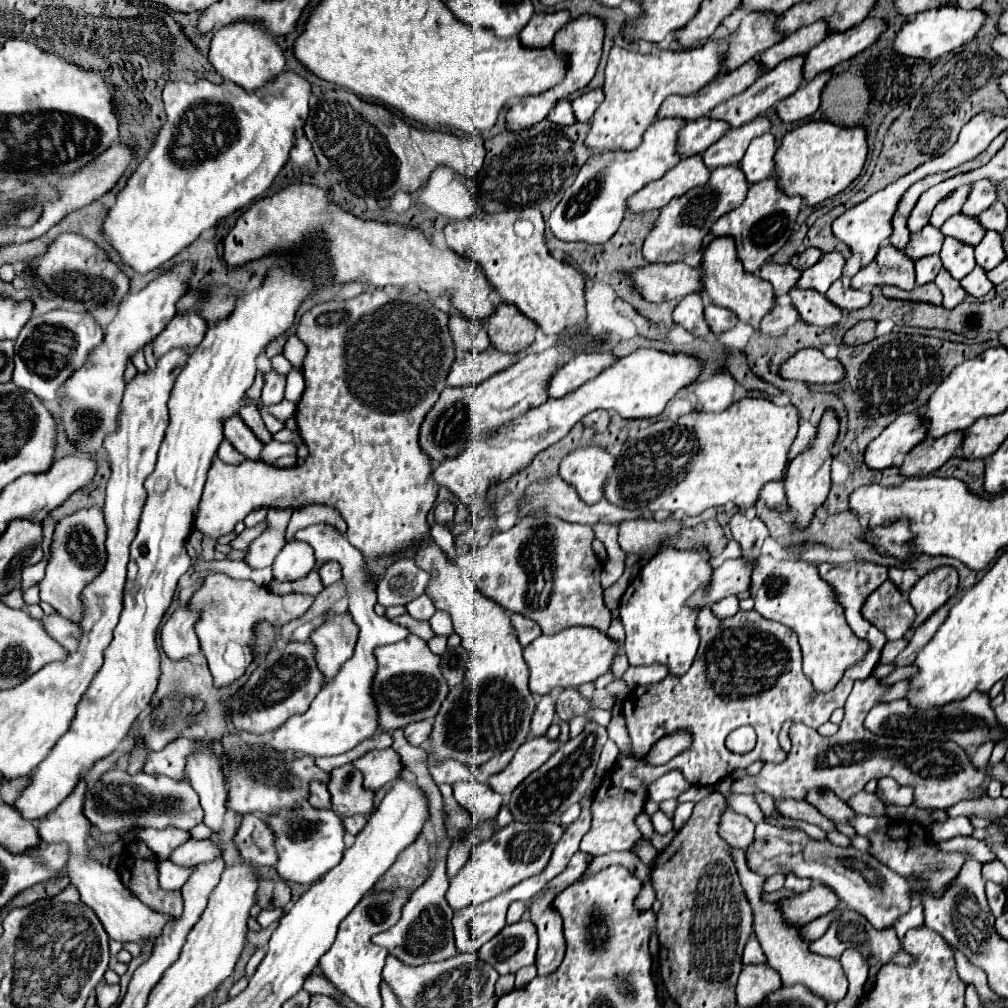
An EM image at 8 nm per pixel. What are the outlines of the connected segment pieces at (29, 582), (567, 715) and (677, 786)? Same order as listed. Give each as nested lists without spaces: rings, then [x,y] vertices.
[[[41,561],[41,563],[37,563],[35,567],[29,566],[23,569],[21,591],[27,591],[29,587],[37,585],[37,583],[43,579],[43,575],[45,575],[45,565],[47,565],[47,561]]]
[[[563,689],[555,701],[555,711],[559,719],[573,719],[591,711],[591,703],[585,701],[575,689]]]
[[[671,771],[663,775],[661,779],[657,779],[653,785],[649,785],[649,795],[653,797],[653,801],[661,803],[665,799],[677,799],[679,793],[687,791],[689,787],[691,785],[683,781],[683,775],[679,771]]]

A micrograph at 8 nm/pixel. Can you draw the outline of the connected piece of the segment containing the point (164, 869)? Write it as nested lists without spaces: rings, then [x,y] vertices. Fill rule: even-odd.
[[[159,861],[159,887],[163,891],[175,891],[181,889],[181,885],[187,881],[187,875],[191,875],[193,867],[179,867],[171,861]]]

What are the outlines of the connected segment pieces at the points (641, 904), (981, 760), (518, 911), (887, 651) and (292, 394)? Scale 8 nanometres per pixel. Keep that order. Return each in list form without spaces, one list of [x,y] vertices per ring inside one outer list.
[[[649,885],[649,889],[643,889],[643,891],[639,893],[639,897],[635,899],[635,909],[637,909],[637,911],[651,909],[653,901],[655,901],[655,891],[653,891],[653,885]]]
[[[993,741],[983,743],[983,745],[977,749],[977,753],[971,757],[973,765],[975,765],[975,767],[979,767],[979,769],[983,769],[983,765],[987,765],[987,761],[989,761],[989,757],[991,757],[991,751],[993,751],[993,748]]]
[[[515,901],[515,905],[511,905],[511,909],[507,911],[507,923],[521,921],[523,915],[525,915],[525,911],[527,911],[527,905],[521,903],[521,901]]]
[[[901,638],[895,641],[887,641],[883,647],[879,659],[881,664],[889,664],[907,646],[908,640]]]
[[[291,369],[291,371],[287,373],[285,399],[297,403],[299,397],[301,397],[301,393],[303,393],[303,389],[305,389],[305,385],[303,385],[303,375],[301,375],[301,371],[299,371],[299,369]]]

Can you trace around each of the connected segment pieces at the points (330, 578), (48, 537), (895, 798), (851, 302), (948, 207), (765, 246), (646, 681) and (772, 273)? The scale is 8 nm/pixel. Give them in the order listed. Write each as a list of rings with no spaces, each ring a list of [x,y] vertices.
[[[329,561],[327,565],[323,565],[323,569],[319,569],[319,575],[325,577],[325,587],[327,587],[341,579],[341,569],[339,569],[339,565],[335,565],[335,561]]]
[[[50,514],[47,515],[47,517],[43,521],[43,543],[41,545],[42,550],[43,550],[43,556],[46,558],[49,555],[49,547],[51,545],[51,541],[53,538],[53,533],[55,529],[55,525],[57,522],[53,521],[51,519]]]
[[[889,777],[879,779],[879,795],[883,801],[893,803],[893,805],[911,805],[913,803],[913,789],[895,783]]]
[[[835,281],[831,289],[825,293],[825,297],[839,309],[843,311],[853,311],[853,309],[863,309],[871,301],[871,293],[867,291],[855,291],[855,289],[845,289],[841,281]]]
[[[963,187],[963,189],[957,189],[955,193],[951,193],[951,197],[945,197],[931,213],[931,219],[929,219],[929,225],[933,227],[939,227],[943,225],[949,217],[953,217],[955,213],[959,213],[959,209],[963,207],[963,201],[967,199],[967,193],[969,193],[971,187]]]
[[[771,177],[767,181],[751,185],[747,199],[713,225],[711,237],[733,237],[737,245],[737,259],[743,263],[743,269],[747,273],[755,273],[769,257],[773,257],[785,245],[793,231],[799,209],[801,197],[787,197],[783,191],[777,189],[777,181],[773,181]]]
[[[653,663],[653,665],[643,665],[643,667],[629,667],[623,673],[623,681],[629,687],[651,685],[651,683],[657,683],[659,679],[665,679],[665,675],[669,675],[669,667],[663,663]]]
[[[763,265],[761,277],[773,285],[777,295],[785,295],[797,285],[801,271],[791,265]]]

